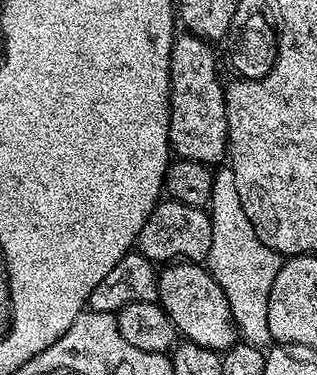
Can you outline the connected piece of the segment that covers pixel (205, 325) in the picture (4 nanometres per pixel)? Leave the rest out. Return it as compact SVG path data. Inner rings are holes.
M179 261L165 265L158 274L158 290L161 308L187 341L217 352L237 345L238 331L226 300L226 292L222 292L211 270L195 262Z

